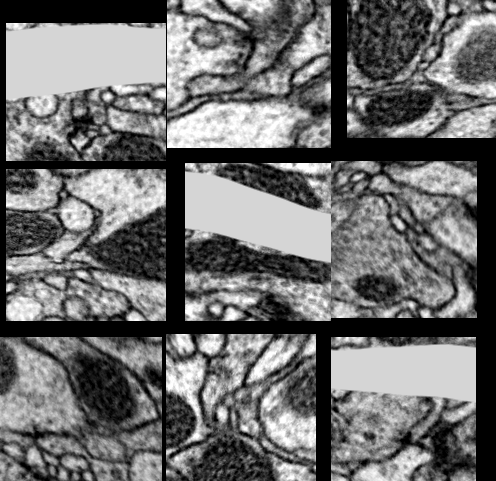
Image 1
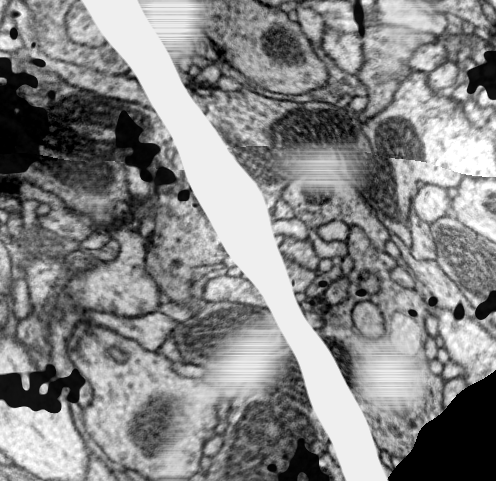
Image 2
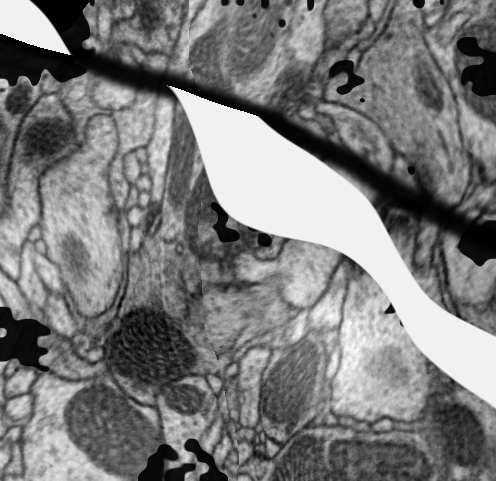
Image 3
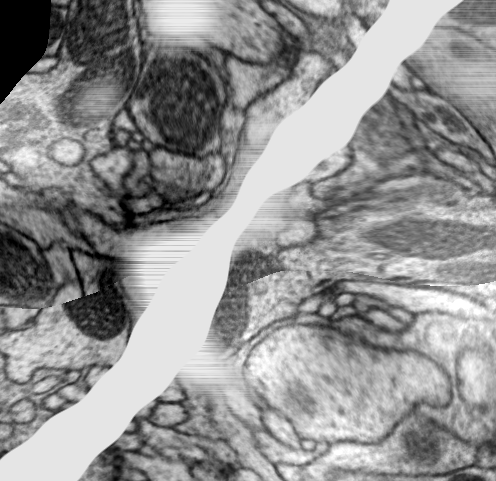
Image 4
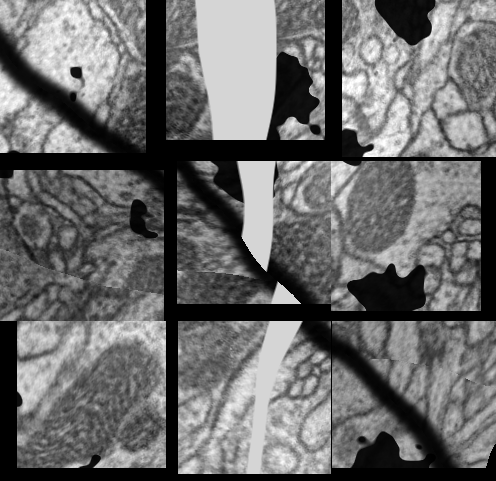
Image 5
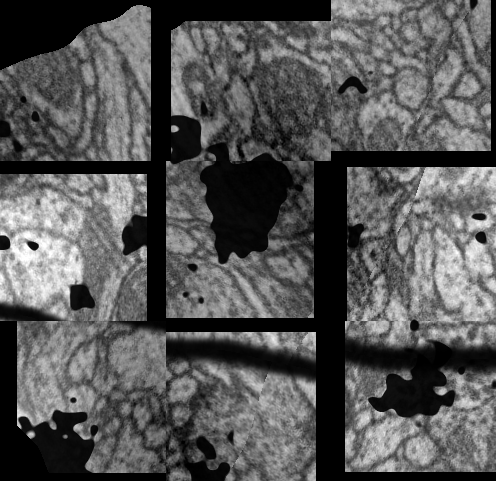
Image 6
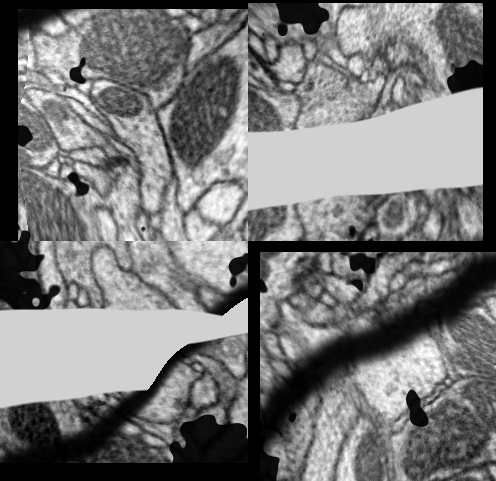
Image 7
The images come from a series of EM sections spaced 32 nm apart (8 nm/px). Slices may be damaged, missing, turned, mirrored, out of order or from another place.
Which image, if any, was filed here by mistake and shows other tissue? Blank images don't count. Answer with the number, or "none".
6

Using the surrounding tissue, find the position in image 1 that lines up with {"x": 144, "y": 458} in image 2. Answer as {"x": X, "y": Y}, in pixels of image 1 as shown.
{"x": 468, "y": 84}

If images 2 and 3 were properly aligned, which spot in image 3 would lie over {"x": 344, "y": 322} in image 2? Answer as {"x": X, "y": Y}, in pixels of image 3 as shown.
{"x": 258, "y": 474}

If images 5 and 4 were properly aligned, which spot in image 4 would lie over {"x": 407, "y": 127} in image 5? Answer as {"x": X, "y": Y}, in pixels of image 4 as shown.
{"x": 95, "y": 245}

